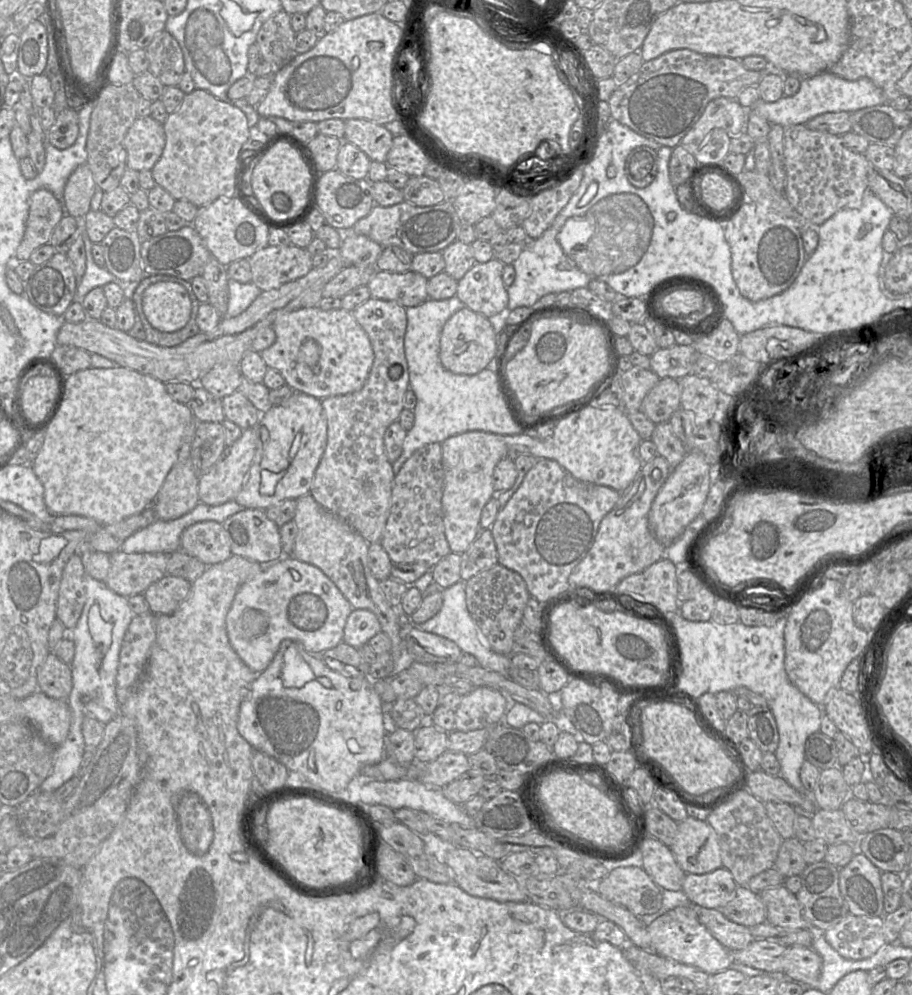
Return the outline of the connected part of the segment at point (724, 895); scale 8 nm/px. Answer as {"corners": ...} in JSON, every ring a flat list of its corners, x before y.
{"corners":[[720,867,701,875,686,874,682,892,691,904,721,909,734,898,737,887,730,871]]}

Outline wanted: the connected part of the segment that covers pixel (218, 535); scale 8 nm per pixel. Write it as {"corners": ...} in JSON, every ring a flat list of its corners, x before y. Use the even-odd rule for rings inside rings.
{"corners":[[215,521,187,527,181,534,180,550,207,566,222,563,232,556,228,535,223,525]]}

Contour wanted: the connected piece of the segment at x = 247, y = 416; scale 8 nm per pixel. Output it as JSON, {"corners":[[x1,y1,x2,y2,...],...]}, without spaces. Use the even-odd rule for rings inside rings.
{"corners":[[236,391,221,400,227,420,235,423,243,430,257,426,262,414,240,391]]}

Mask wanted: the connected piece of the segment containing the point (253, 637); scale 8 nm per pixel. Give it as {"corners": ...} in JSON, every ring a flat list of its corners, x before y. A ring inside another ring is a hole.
{"corners":[[282,557,237,591,226,616,229,642,240,659,255,673,263,672,273,660,283,640,292,640,302,645,310,654,320,655,343,641,344,627,354,608,336,585,316,566,294,557]]}

